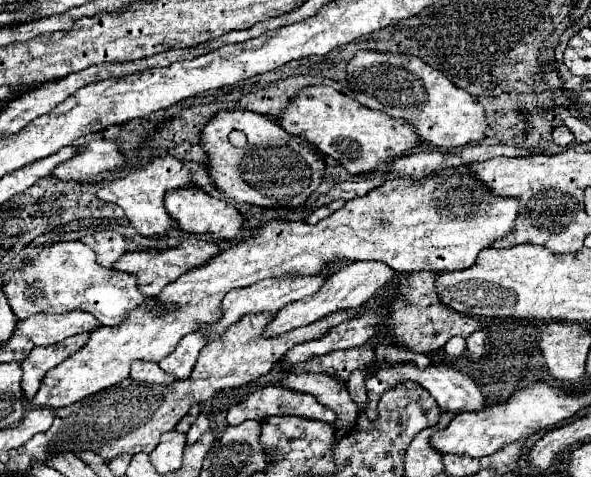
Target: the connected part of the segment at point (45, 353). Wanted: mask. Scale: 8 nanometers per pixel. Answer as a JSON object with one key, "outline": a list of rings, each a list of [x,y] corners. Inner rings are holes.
{"outline":[[[83,332],[83,334],[75,334],[55,346],[47,346],[47,348],[35,348],[29,358],[21,364],[23,368],[23,390],[25,390],[25,400],[31,400],[43,380],[43,376],[55,368],[55,364],[61,364],[63,360],[67,360],[71,354],[75,354],[77,350],[81,350],[87,340],[89,340],[91,332]]]}

